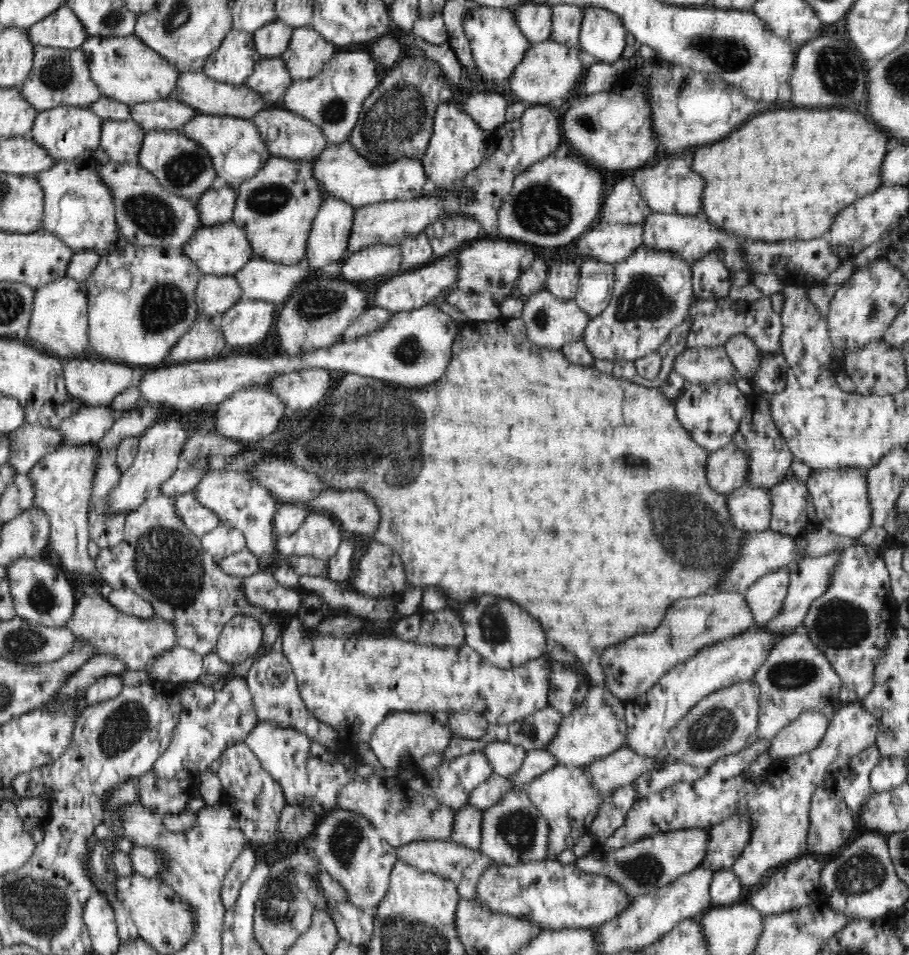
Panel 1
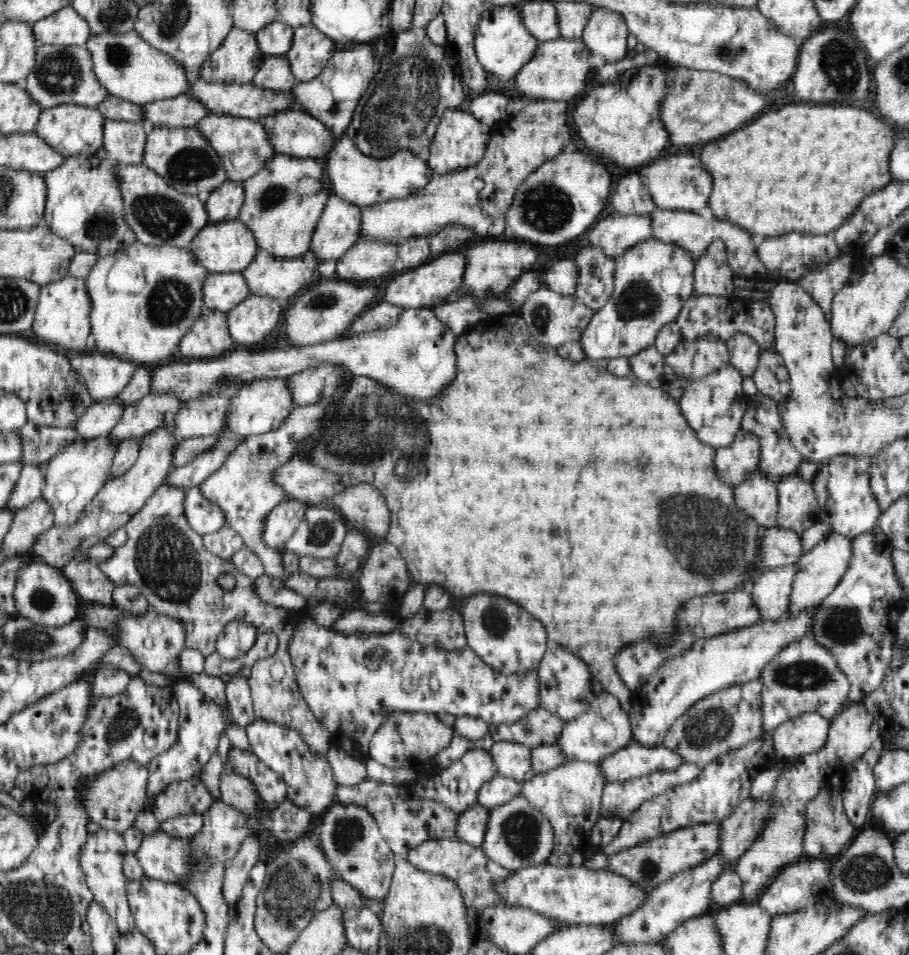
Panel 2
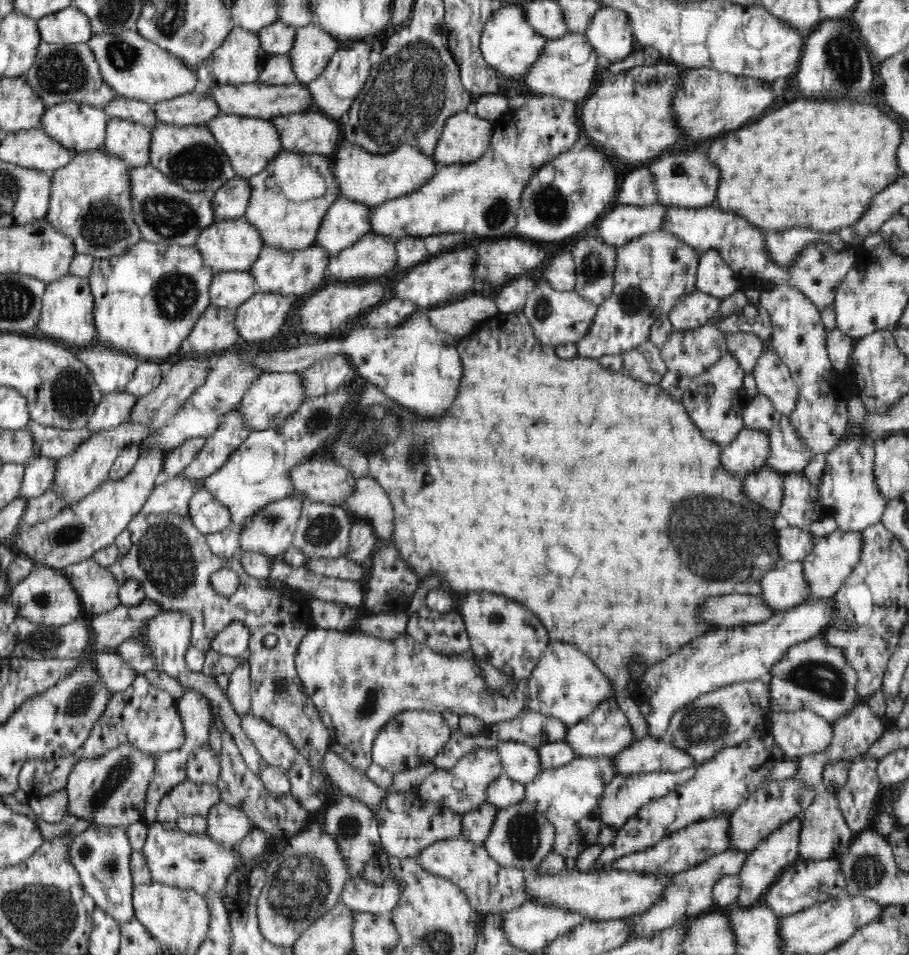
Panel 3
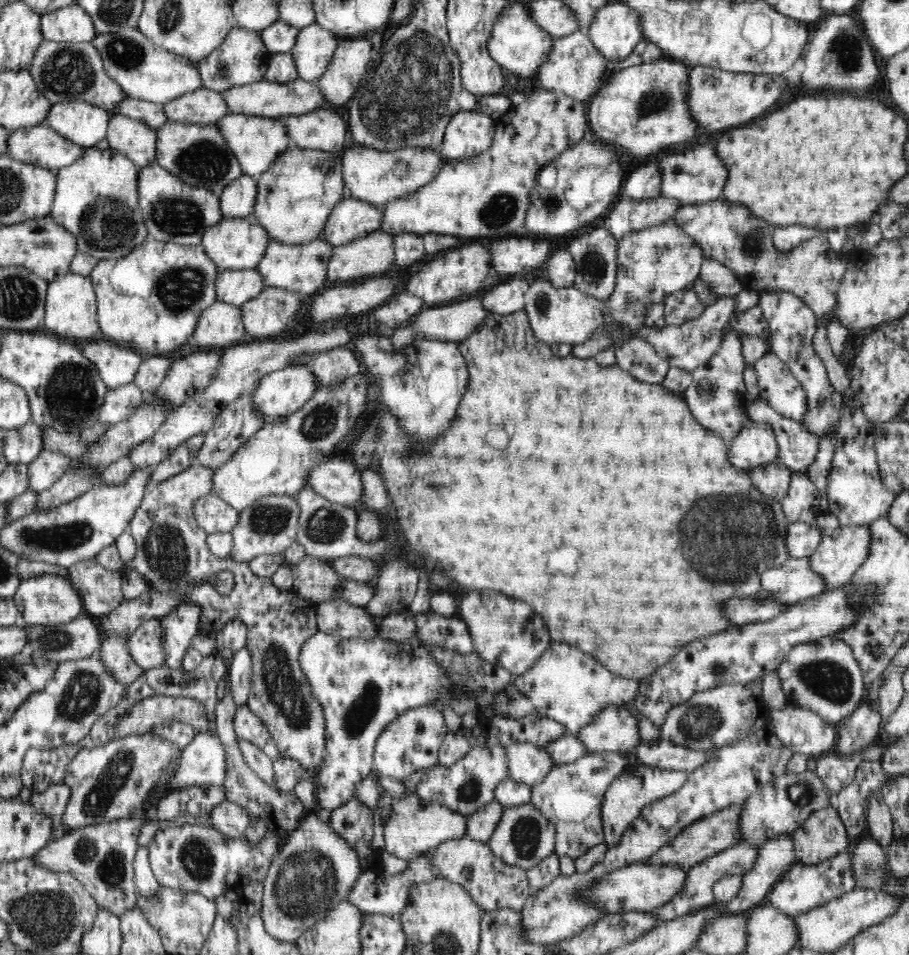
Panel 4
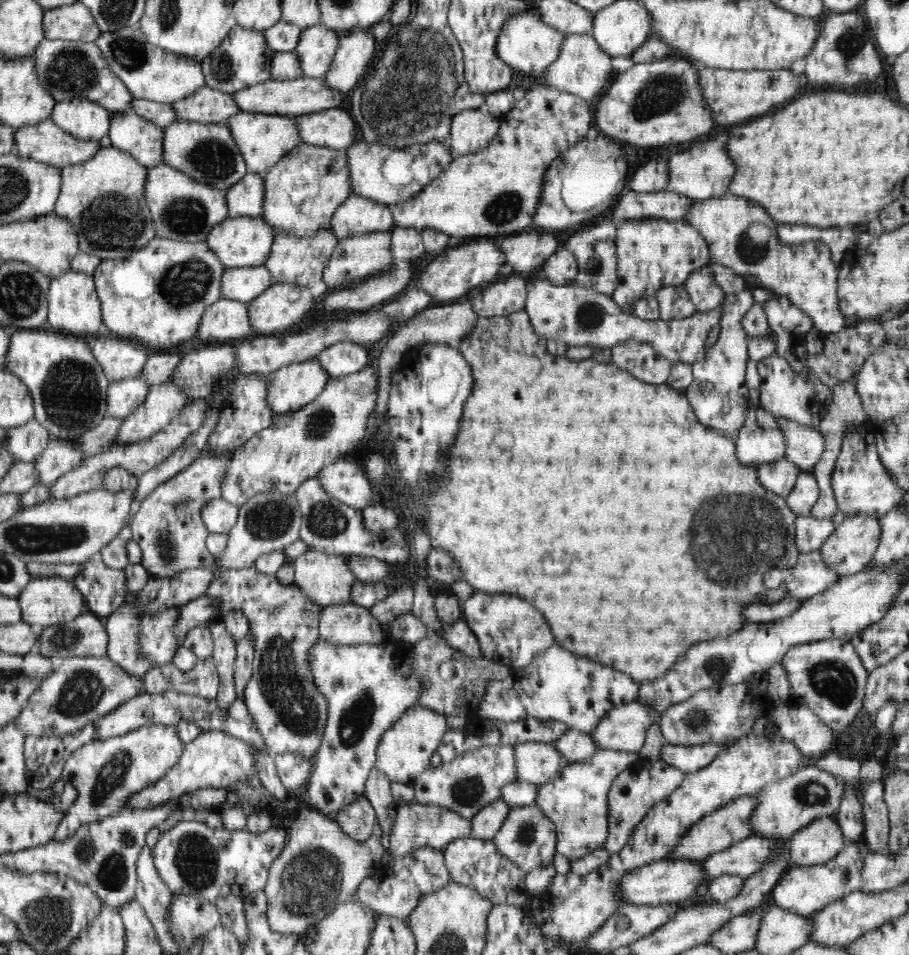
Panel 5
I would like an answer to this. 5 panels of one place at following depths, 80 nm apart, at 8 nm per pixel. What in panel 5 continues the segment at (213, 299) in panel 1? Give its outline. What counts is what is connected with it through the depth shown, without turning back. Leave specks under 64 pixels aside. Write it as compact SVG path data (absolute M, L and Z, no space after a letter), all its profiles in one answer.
M264 265L225 268L220 280L222 297L247 304L272 285L272 275Z

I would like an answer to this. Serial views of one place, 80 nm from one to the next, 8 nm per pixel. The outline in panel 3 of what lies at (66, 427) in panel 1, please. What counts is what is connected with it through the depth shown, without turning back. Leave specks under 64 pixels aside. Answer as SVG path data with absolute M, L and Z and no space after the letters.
M126 390L103 395L86 422L86 429L96 433L126 423L136 400L137 398Z

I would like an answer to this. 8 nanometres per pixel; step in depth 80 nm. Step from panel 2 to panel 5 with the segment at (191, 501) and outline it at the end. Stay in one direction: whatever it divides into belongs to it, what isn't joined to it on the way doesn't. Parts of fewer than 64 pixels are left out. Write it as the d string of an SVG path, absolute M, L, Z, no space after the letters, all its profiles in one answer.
M222 497L210 500L201 510L201 520L212 534L228 536L235 528L238 518L239 508Z

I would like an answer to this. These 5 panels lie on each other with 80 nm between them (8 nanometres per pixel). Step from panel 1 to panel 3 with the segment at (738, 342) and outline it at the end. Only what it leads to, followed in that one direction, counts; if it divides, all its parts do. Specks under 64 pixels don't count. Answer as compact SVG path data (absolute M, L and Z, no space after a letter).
M750 331L728 333L725 335L727 350L736 357L738 364L744 372L753 372L756 361L760 355L768 348L768 342L762 341Z

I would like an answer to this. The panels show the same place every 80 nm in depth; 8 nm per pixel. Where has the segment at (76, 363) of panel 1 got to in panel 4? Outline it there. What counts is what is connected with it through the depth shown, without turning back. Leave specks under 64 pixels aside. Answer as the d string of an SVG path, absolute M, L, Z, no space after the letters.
M104 340L82 344L84 358L96 367L101 382L108 390L130 384L145 357L122 347L112 346Z

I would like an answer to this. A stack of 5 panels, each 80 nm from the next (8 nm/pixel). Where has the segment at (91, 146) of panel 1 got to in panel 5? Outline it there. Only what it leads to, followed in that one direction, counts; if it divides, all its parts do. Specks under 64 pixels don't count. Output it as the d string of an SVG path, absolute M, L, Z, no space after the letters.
M86 99L57 102L50 117L56 126L77 139L100 141L109 134L113 113Z

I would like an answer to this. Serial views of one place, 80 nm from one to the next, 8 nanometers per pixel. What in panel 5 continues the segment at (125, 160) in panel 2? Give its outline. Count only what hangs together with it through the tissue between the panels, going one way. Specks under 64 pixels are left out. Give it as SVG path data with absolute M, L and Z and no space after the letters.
M136 113L112 115L109 137L112 146L132 155L147 169L164 163L161 150L163 129Z

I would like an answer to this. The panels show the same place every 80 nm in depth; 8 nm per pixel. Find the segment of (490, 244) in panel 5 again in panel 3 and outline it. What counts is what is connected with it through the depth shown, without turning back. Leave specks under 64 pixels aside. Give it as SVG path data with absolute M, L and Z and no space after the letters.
M467 247L458 249L455 252L448 250L431 256L426 262L416 265L403 278L398 280L393 286L392 298L408 300L416 304L418 310L426 310L434 306L440 306L447 300L452 300L454 296L466 296L474 288L472 279L472 264L476 260L476 249Z

